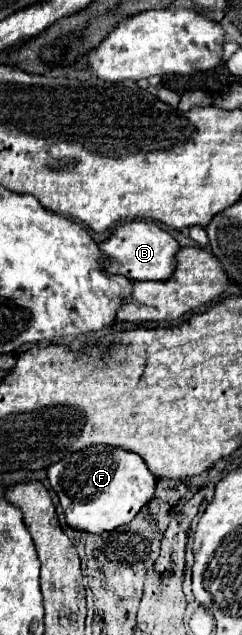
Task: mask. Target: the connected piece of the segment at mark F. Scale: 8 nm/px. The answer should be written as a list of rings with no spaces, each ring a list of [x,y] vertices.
[[[84,448],[64,456],[48,470],[48,480],[66,512],[66,522],[74,530],[104,534],[128,524],[146,502],[152,502],[158,476],[152,476],[146,462],[124,448]]]

